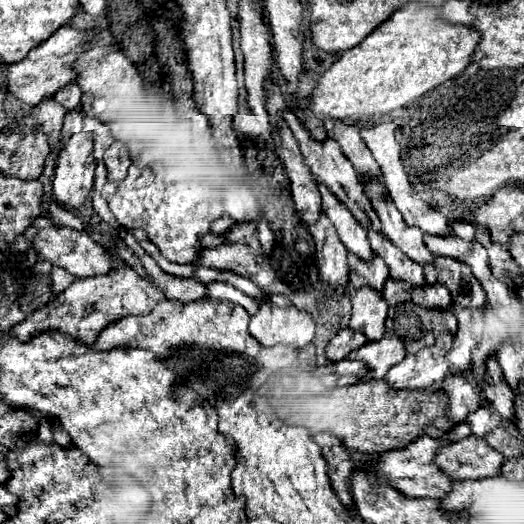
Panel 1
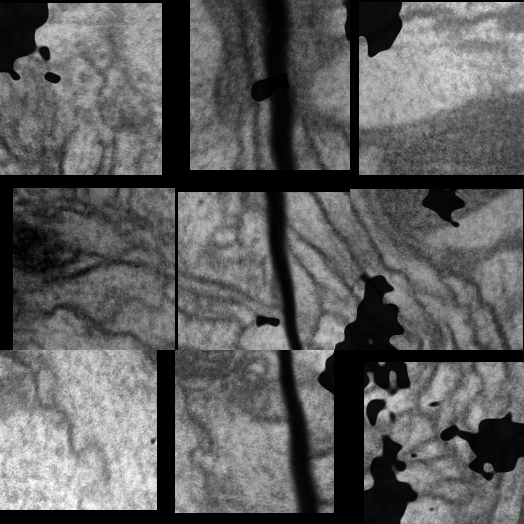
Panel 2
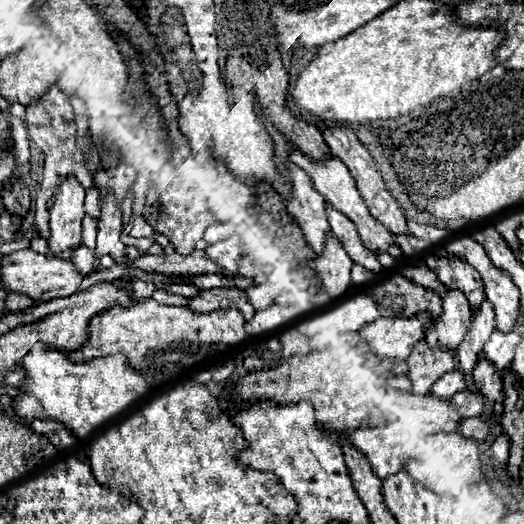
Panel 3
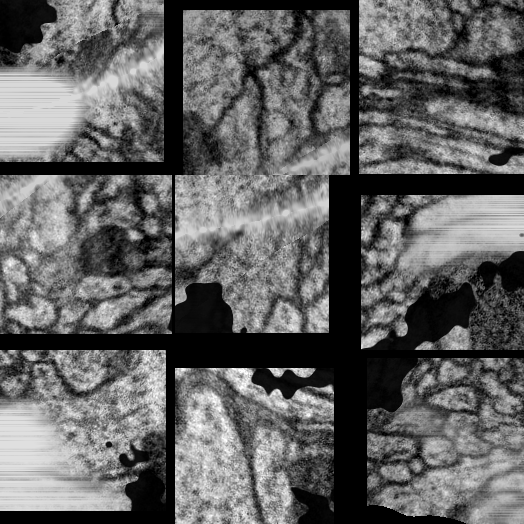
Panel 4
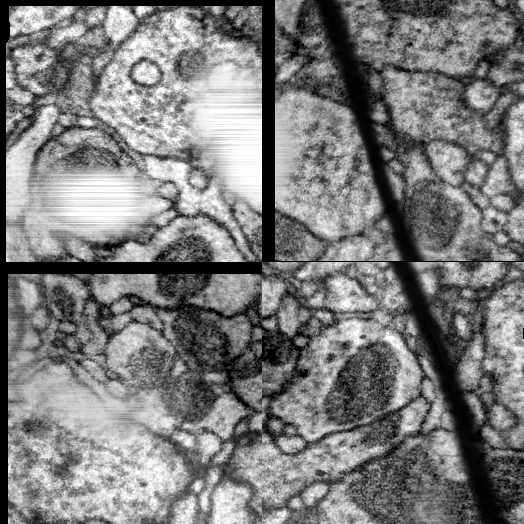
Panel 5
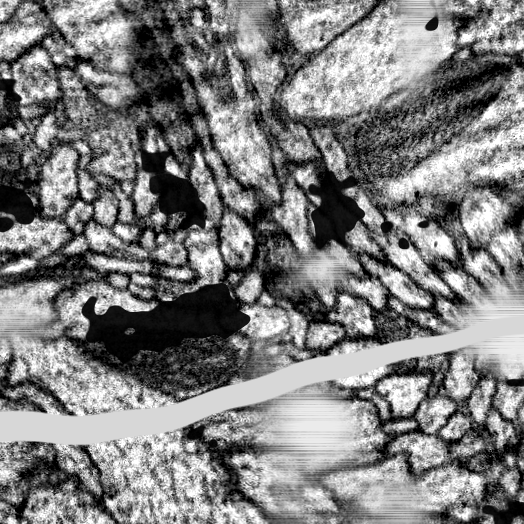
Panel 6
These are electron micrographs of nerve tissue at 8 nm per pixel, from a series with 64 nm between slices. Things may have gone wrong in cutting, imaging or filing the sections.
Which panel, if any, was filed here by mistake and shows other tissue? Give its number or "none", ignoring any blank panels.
5

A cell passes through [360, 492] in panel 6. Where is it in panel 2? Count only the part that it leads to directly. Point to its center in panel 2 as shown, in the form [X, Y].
[327, 479]

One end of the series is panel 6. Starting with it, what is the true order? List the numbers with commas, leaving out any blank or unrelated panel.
6, 3, 2, 1, 4

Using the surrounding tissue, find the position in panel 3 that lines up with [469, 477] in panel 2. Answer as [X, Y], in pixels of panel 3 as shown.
[499, 413]

